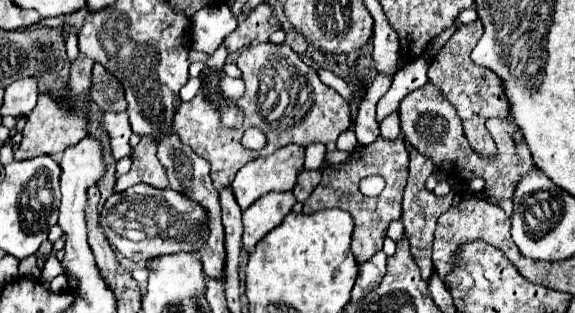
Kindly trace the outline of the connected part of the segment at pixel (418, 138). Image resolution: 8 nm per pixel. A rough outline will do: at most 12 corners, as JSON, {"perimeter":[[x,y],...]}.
{"perimeter":[[427,82],[407,94],[405,140],[451,178],[485,178],[511,198],[535,170],[511,120],[493,120],[493,158],[475,154],[459,114]]}

